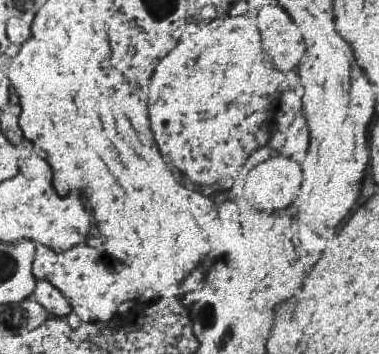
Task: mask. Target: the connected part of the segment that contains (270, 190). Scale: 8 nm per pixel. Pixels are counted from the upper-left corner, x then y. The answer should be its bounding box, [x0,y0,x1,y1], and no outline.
[247,156,301,210]

